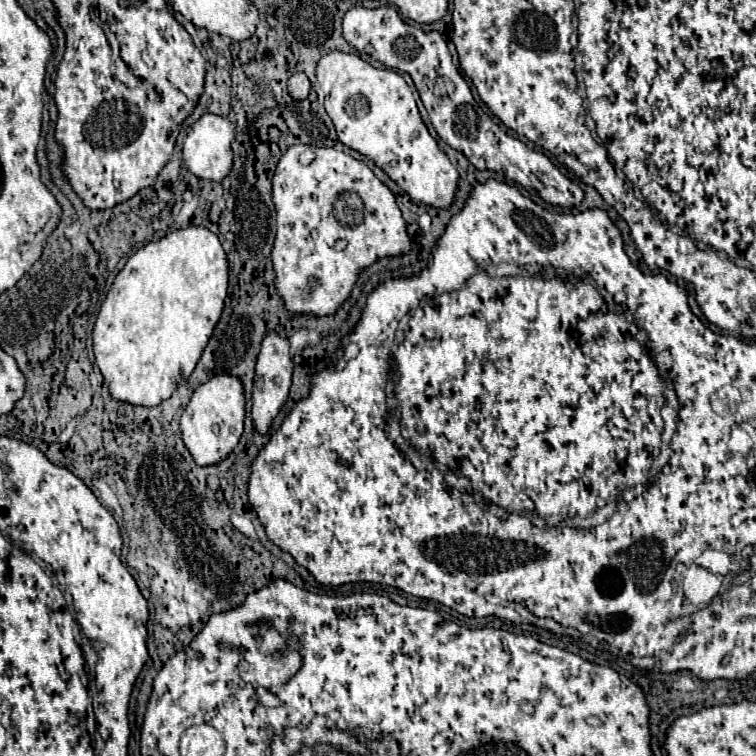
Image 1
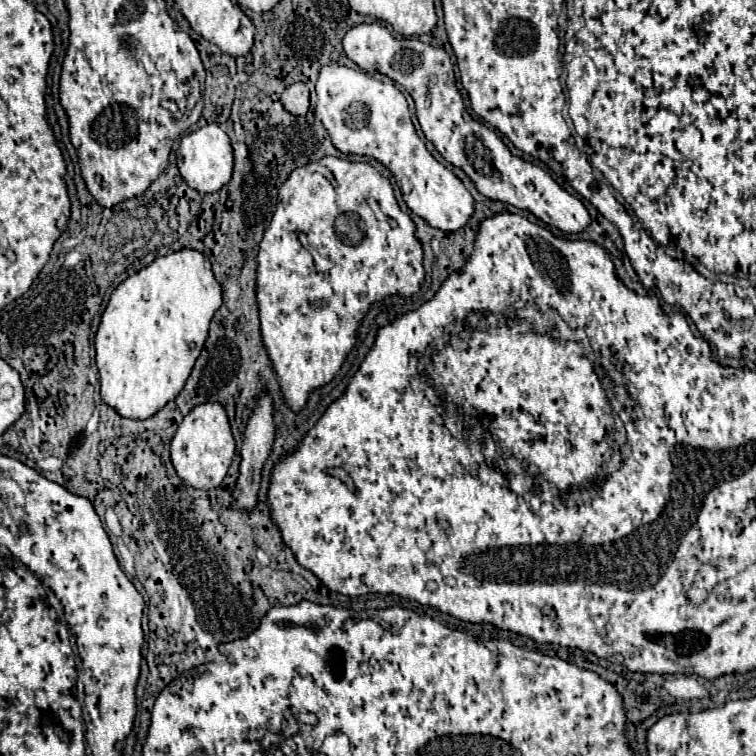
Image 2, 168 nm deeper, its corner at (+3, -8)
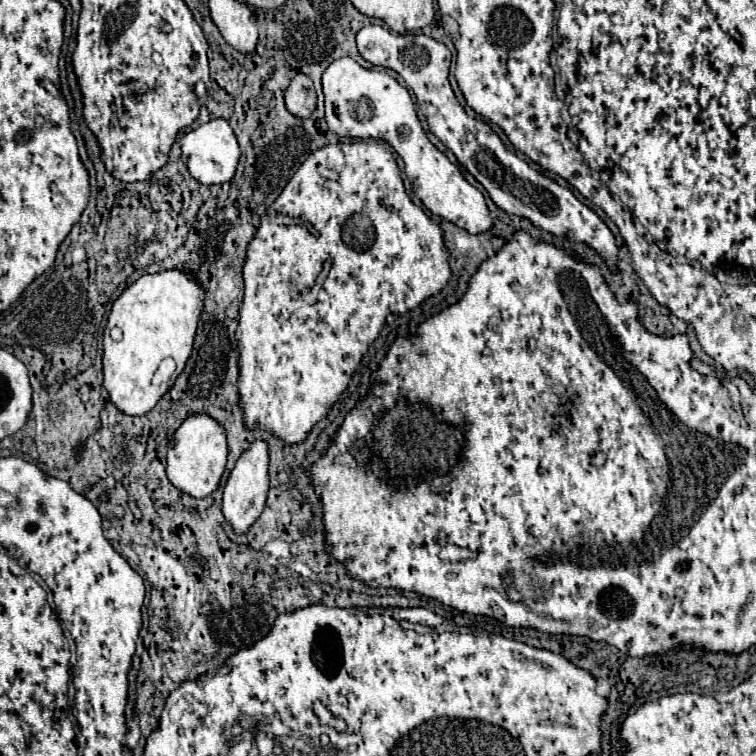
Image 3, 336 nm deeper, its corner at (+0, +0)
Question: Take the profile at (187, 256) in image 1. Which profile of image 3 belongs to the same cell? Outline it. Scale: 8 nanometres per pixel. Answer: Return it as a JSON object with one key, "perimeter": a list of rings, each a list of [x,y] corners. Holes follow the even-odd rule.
{"perimeter":[[[172,268],[140,276],[116,298],[104,330],[102,363],[104,388],[118,410],[128,416],[142,416],[172,388],[192,356],[196,328],[204,310],[204,296],[206,288],[190,270]],[[114,326],[122,330],[120,342],[110,338]],[[164,358],[174,358],[176,370],[170,380],[156,384],[154,372]]]}

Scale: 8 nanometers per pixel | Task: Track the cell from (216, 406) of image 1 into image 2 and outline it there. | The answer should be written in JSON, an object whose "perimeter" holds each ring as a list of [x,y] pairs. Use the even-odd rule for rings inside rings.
{"perimeter":[[[205,402],[193,408],[183,418],[171,440],[171,464],[177,476],[187,486],[199,490],[211,490],[223,482],[229,464],[233,460],[233,454],[235,454],[235,440],[227,420],[227,412],[219,402]]]}

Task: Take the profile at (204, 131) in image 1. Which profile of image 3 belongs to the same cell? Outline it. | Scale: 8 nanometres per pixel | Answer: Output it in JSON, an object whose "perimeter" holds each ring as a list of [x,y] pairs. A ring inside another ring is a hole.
{"perimeter":[[[214,118],[190,132],[186,132],[180,138],[180,146],[182,146],[182,160],[188,166],[192,178],[196,178],[200,184],[222,184],[232,180],[236,166],[238,166],[238,158],[240,158],[240,148],[236,142],[236,136],[230,128],[230,124],[224,118]]]}

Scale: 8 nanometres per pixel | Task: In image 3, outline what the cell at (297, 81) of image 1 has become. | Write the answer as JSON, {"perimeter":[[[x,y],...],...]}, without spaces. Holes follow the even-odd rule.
{"perimeter":[[[298,74],[284,92],[286,108],[300,118],[310,116],[316,110],[316,92],[314,84],[306,74]]]}

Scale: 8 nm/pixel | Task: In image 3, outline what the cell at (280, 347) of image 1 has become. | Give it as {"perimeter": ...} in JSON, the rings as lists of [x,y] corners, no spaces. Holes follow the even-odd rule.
{"perimeter":[[[254,440],[250,448],[238,458],[234,470],[230,472],[230,478],[224,486],[224,504],[222,514],[232,524],[232,528],[238,534],[248,532],[248,528],[254,524],[254,520],[262,514],[268,494],[268,442],[266,440]]]}

